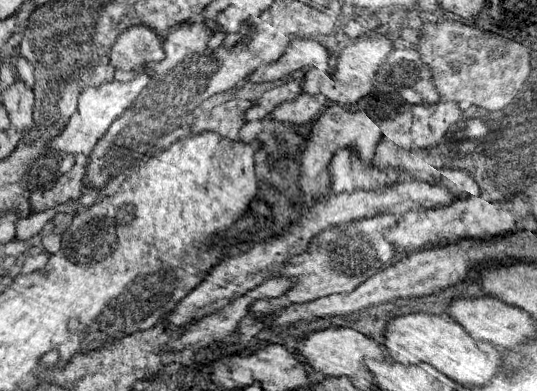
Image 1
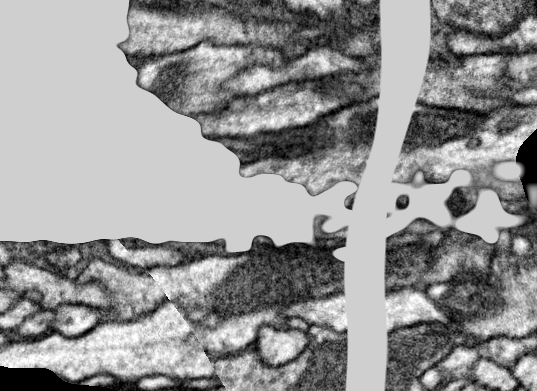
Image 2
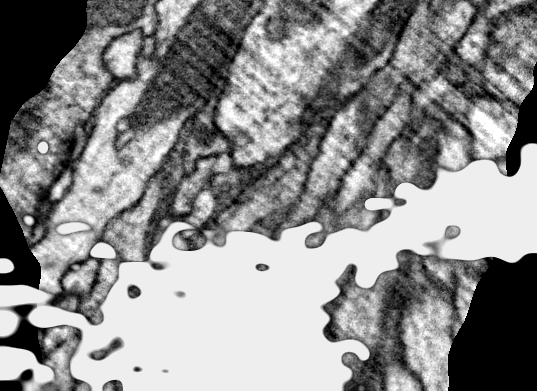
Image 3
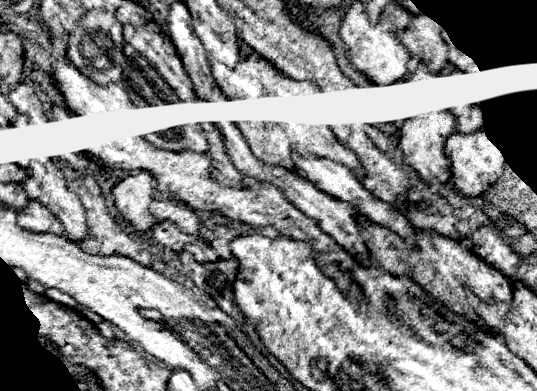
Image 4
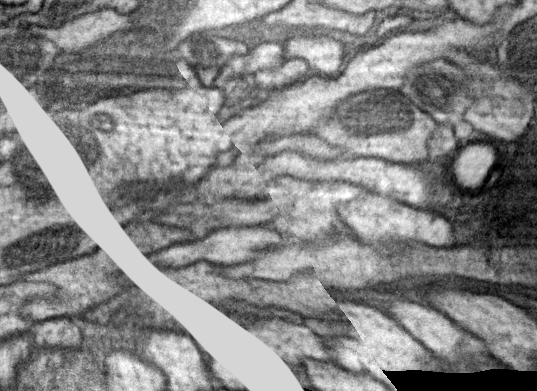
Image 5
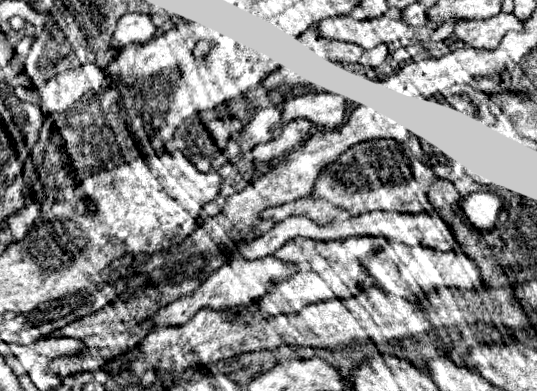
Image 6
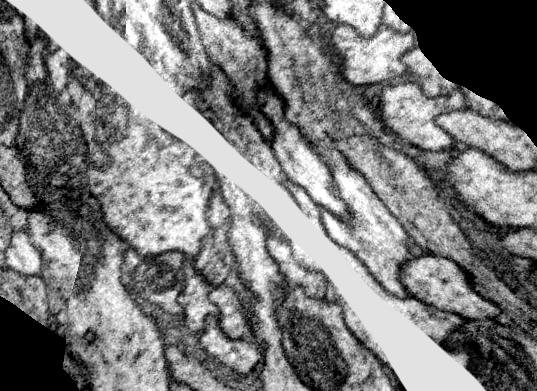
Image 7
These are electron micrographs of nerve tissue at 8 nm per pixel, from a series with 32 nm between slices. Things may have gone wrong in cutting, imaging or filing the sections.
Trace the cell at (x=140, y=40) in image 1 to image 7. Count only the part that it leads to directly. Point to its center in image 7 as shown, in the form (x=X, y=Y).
(x=22, y=255)

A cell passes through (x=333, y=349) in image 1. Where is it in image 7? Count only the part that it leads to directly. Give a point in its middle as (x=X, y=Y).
(x=408, y=111)

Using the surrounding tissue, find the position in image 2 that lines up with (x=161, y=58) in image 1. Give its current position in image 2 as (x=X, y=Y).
(x=260, y=326)

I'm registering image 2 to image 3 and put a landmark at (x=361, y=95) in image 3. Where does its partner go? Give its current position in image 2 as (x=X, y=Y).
(x=338, y=105)

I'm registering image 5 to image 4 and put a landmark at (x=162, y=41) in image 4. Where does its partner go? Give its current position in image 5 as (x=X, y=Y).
(x=407, y=153)

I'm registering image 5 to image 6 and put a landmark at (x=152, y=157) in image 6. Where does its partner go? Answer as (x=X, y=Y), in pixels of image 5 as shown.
(x=173, y=88)

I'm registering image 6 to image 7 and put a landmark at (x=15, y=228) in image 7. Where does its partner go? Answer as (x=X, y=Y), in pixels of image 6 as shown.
(x=107, y=43)

